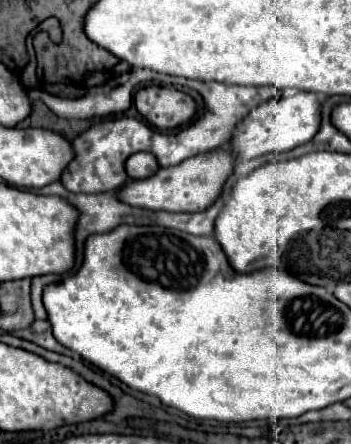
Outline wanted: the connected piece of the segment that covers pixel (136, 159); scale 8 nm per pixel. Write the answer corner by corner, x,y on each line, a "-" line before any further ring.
134,153
126,161
126,173
130,179
146,179
152,177
160,169
156,157
152,153

